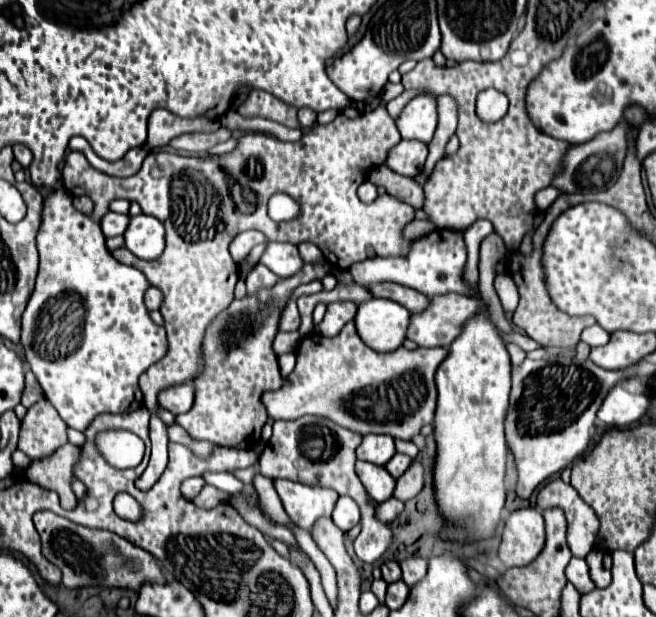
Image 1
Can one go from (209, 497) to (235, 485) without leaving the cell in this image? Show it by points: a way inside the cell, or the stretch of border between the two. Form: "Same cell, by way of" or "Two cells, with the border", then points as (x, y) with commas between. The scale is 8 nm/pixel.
Two cells, with the border (206, 484), (212, 485), (213, 487), (216, 487), (218, 490), (221, 490), (224, 494), (229, 494), (230, 496)

